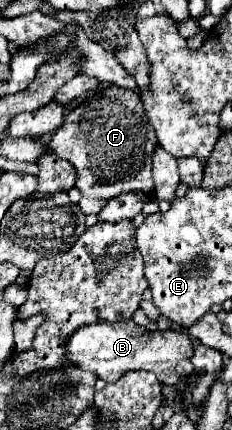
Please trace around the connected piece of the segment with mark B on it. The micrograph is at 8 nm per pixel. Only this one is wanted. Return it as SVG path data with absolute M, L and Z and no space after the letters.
M120 321L120 323L94 323L84 325L78 329L66 349L72 363L82 367L84 371L96 373L106 383L116 383L124 373L132 369L152 371L162 385L178 385L192 373L190 357L194 353L192 341L184 331L148 331L138 327L134 321Z

